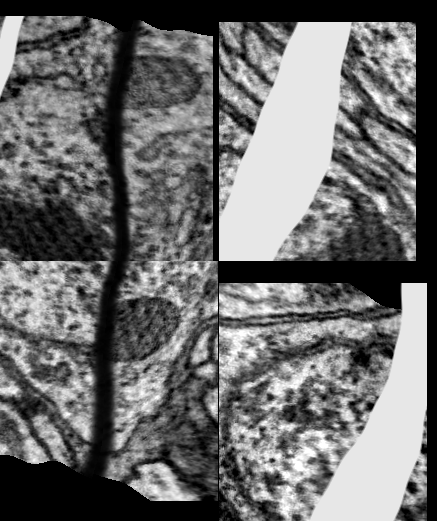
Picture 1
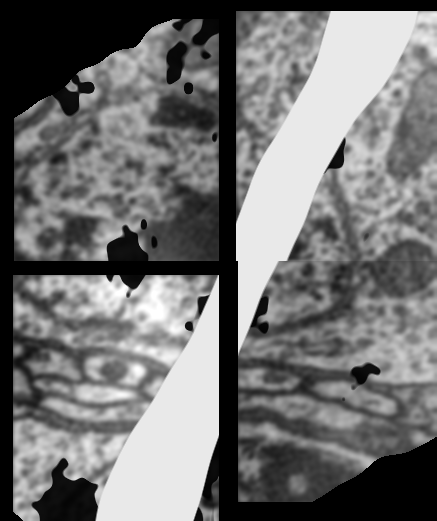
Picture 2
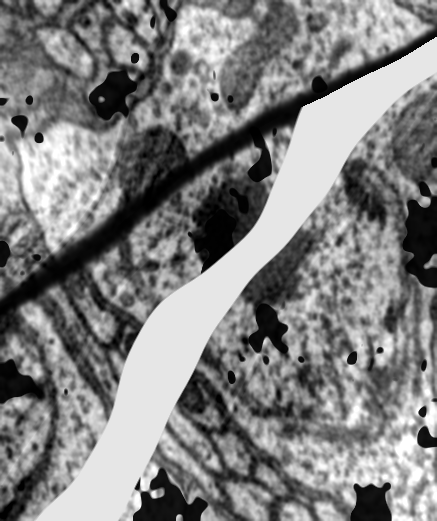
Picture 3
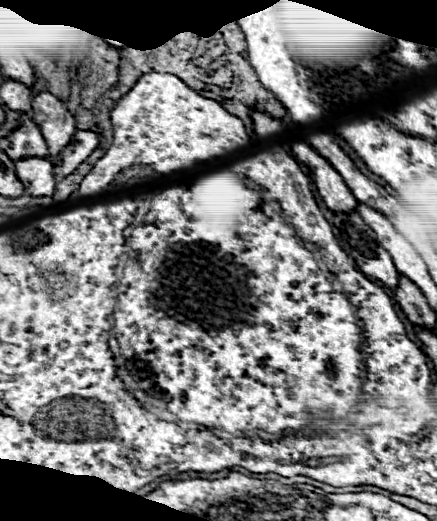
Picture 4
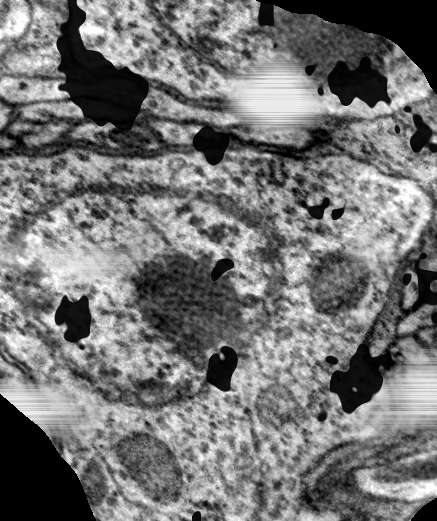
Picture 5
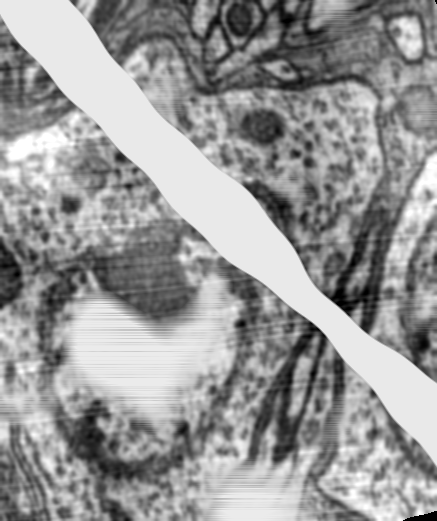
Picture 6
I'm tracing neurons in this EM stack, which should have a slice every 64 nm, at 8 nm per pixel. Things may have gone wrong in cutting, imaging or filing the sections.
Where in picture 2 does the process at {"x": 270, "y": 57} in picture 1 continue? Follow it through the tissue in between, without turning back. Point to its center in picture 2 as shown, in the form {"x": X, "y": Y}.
{"x": 97, "y": 368}

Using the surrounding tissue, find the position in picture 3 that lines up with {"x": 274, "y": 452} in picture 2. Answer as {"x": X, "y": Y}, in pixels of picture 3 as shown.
{"x": 5, "y": 320}

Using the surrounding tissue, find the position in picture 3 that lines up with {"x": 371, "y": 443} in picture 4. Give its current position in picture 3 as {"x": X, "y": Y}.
{"x": 395, "y": 451}

